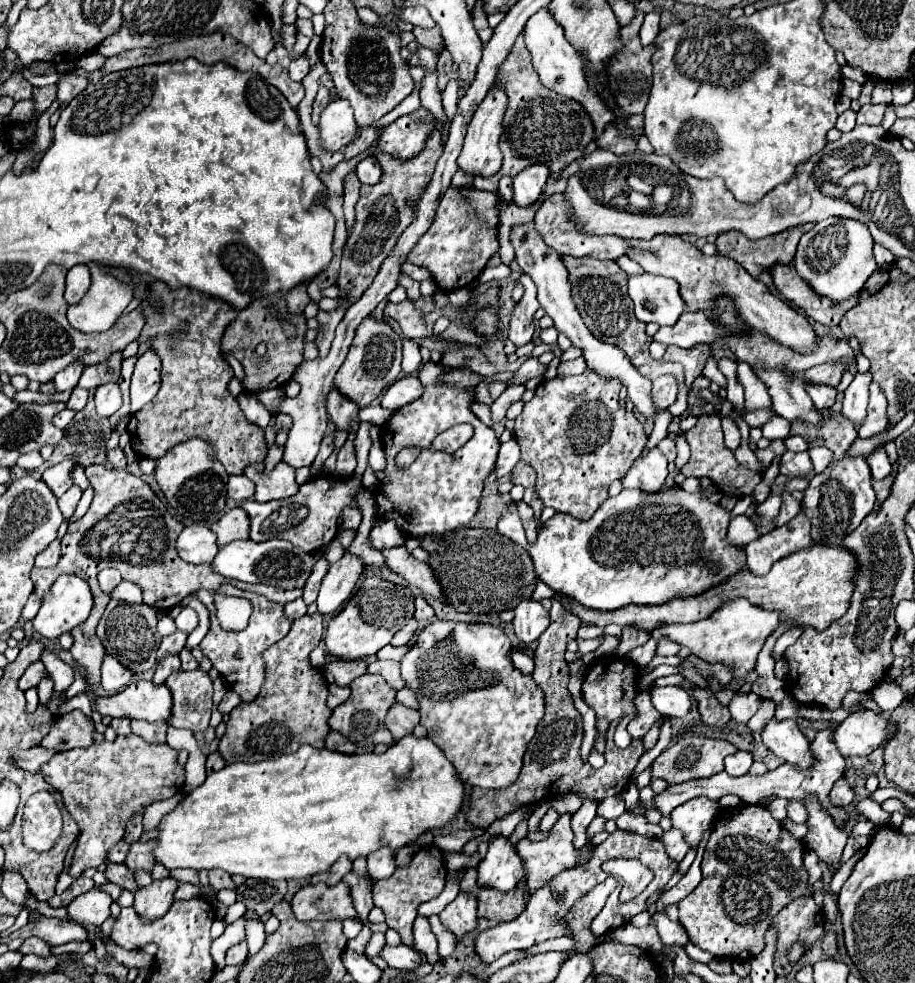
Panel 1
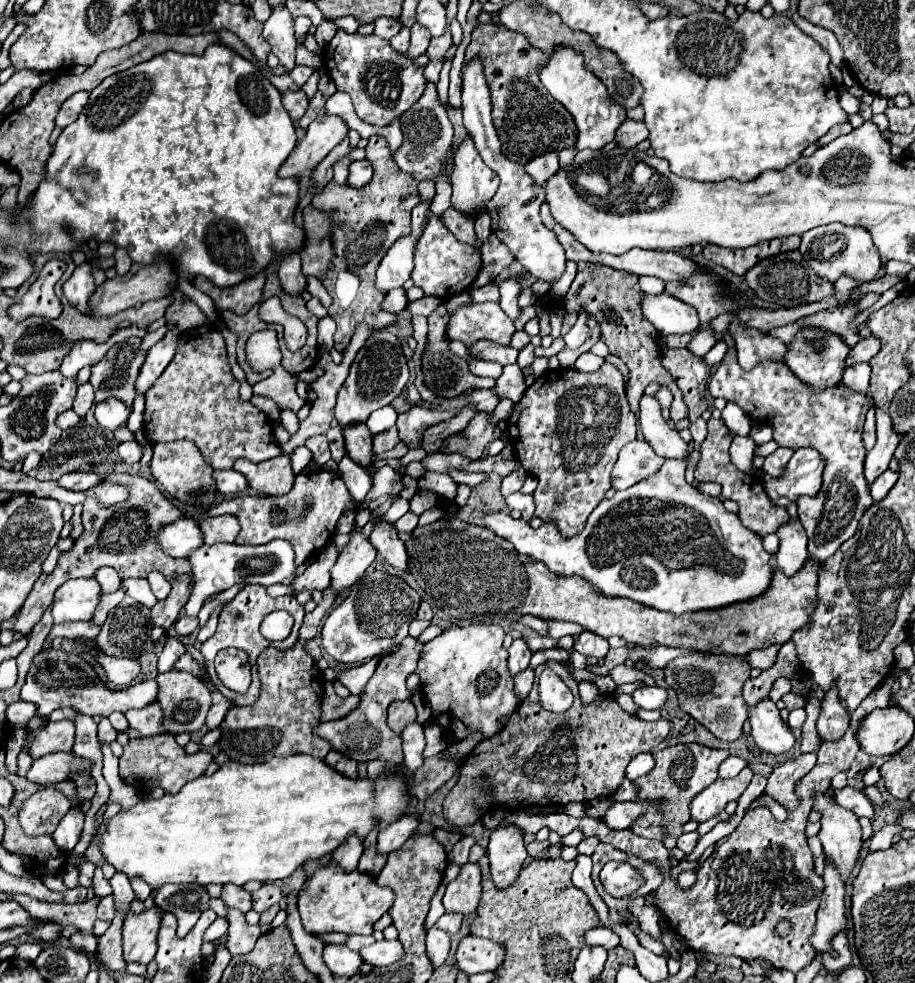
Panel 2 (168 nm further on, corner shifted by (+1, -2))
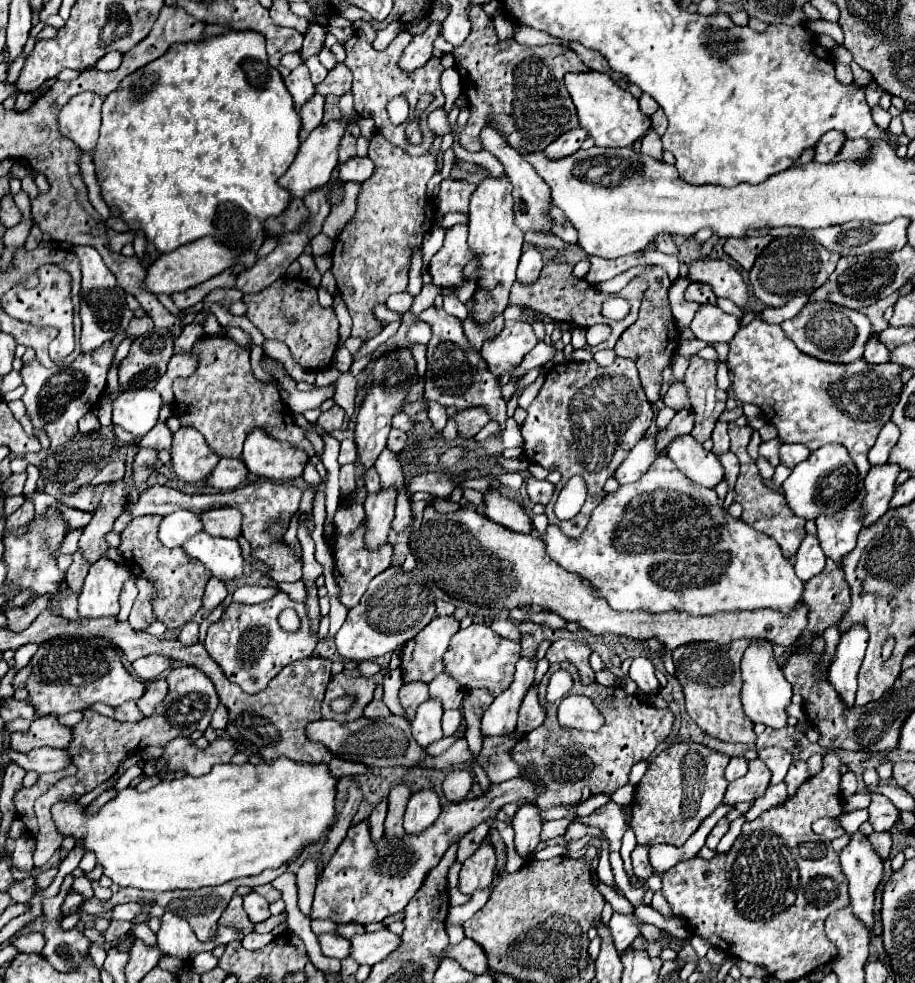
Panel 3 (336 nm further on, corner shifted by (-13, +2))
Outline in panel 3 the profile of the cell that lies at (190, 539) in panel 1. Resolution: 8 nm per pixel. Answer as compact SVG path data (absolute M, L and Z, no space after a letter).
M176 510L162 520L160 530L158 530L158 538L164 546L178 548L200 532L204 532L200 516L196 516L188 510Z

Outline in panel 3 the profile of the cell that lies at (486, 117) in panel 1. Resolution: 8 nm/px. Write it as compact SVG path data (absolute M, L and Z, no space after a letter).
M486 176L478 188L470 196L470 210L468 210L468 244L476 254L482 256L480 272L478 272L478 288L474 294L474 318L478 322L488 322L494 314L504 312L508 304L510 288L516 280L518 260L522 256L524 232L520 232L512 224L512 184L508 176Z

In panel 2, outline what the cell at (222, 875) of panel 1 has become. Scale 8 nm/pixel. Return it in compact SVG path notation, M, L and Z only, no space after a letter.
M226 884L222 890L222 900L226 902L228 908L238 908L242 914L252 910L252 898L250 892L246 892L242 886L236 884Z

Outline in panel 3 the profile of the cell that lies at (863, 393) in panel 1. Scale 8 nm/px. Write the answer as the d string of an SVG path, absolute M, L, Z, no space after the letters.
M872 334L872 340L868 342L868 348L866 348L866 352L864 352L864 360L866 360L868 364L884 364L884 362L890 360L888 350L884 348L884 344L880 344L880 342L876 340L876 334Z

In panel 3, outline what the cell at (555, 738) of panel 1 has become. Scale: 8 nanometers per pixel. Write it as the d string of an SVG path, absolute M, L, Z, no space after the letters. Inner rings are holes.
M566 661L550 665L538 684L538 698L540 704L546 708L546 720L542 726L534 728L522 738L520 746L526 748L524 752L532 754L532 760L530 764L524 764L520 768L524 768L522 778L536 784L538 788L536 804L540 808L550 808L554 804L574 804L580 800L580 794L586 786L592 790L592 794L600 794L600 792L614 794L618 788L628 784L628 774L632 764L648 758L654 752L654 748L670 736L674 726L674 714L670 708L658 710L652 704L638 700L636 696L626 694L624 688L618 688L618 686L606 688L600 684L584 684L580 682L580 676L574 664ZM558 668L564 668L572 674L574 678L572 692L575 695L590 698L596 704L596 708L606 716L606 724L598 732L578 732L578 730L560 726L556 710L559 701L552 703L546 700L549 677ZM538 772L546 772L546 774L538 774Z

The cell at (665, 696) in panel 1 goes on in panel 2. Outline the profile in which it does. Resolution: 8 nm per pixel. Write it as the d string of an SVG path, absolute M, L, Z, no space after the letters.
M642 684L640 688L636 688L632 692L632 698L644 710L658 710L666 702L666 690L658 688L658 686L646 686L646 684Z

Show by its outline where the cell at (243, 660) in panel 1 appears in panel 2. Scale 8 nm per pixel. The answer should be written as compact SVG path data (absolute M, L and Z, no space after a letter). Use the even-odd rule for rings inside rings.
M248 584L242 592L238 592L238 596L236 596L234 600L230 600L230 602L224 606L224 610L222 610L222 614L220 614L220 622L218 622L216 634L214 634L212 638L208 638L208 640L202 644L202 648L200 648L200 652L202 652L202 656L204 656L204 662L206 662L206 672L208 672L210 680L214 682L214 686L216 686L230 702L234 702L234 706L254 704L256 698L258 698L258 694L260 694L261 688L258 670L256 670L256 658L260 656L262 650L266 650L266 648L270 648L270 646L274 646L274 648L278 648L278 650L288 650L288 648L292 648L292 646L298 642L298 630L300 630L300 626L302 626L302 618L304 618L304 606L296 600L296 596L272 598L272 596L266 594L266 588L264 588L264 586ZM274 610L286 610L286 612L290 612L290 614L294 616L292 634L290 634L290 638L286 638L286 640L282 640L282 642L268 642L268 640L260 634L260 630L258 630L258 628L260 628L260 622L264 620L264 616L268 616L268 614L274 612ZM222 648L238 648L238 650L244 650L244 652L248 654L250 664L252 664L252 684L250 684L250 690L248 690L246 694L236 694L236 692L232 692L232 690L228 690L228 688L222 688L222 682L220 682L220 678L216 676L216 670L214 670L214 658L216 658L216 654L218 654Z

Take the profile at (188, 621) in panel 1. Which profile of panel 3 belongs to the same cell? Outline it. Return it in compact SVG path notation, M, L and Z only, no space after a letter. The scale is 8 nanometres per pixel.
M200 532L200 536L194 536L184 544L184 550L188 556L198 558L220 582L230 582L244 574L244 558L238 540L214 538Z

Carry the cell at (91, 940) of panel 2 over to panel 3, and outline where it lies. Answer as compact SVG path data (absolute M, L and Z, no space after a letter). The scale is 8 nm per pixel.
M112 920L110 922L110 926L108 926L108 930L104 932L104 940L108 942L108 944L116 944L116 940L120 938L120 936L124 936L124 934L128 934L130 932L130 922L116 922L116 920Z

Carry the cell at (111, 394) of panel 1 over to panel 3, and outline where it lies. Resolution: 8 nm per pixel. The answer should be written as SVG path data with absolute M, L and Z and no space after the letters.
M154 390L124 392L114 400L112 424L122 426L136 438L142 438L148 430L154 428L160 406L160 394L156 394Z

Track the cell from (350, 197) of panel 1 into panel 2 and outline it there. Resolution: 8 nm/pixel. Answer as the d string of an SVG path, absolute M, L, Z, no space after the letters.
M342 158L342 160L338 160L338 164L336 164L336 166L332 166L332 168L334 168L334 180L336 180L338 184L346 184L346 178L348 178L348 166L350 166L350 162L352 162L352 160Z

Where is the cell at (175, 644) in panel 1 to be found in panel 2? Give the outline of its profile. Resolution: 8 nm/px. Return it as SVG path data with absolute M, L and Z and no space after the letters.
M182 616L176 624L174 624L174 632L178 636L188 636L198 628L198 618L190 618L190 616Z

